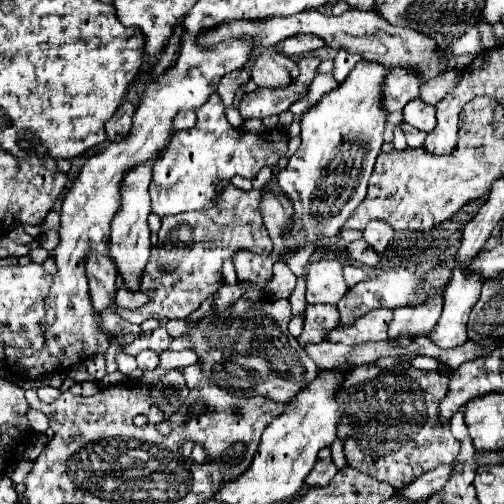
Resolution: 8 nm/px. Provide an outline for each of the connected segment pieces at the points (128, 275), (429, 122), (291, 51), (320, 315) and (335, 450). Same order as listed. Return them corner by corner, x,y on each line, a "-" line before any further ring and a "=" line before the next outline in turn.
151,158
139,166
135,166
133,170
129,170
123,176
121,182
121,206
117,210
117,214
111,220
111,260
115,262
117,270
121,272
121,276
125,278
125,282
131,286
131,290
139,290
137,286
137,278
143,272
147,260
149,260
149,252
151,252
151,242
149,242
149,226
147,226
147,216
151,212
149,208
149,184
153,178
153,164
157,162
157,158
=
411,100
403,110
405,122
423,130
431,132
435,128
435,106
423,102
423,100
=
299,34
299,36
291,36
291,38
283,40
283,44
275,46
275,50
285,54
285,56
299,56
299,54
313,52
313,50
317,50
321,46
323,46
323,40
319,40
317,36
=
335,304
307,306
299,344
305,346
307,342
323,342
327,328
335,328
335,324
339,324
339,308
=
335,440
331,444
331,454
333,454
333,462
337,464
337,468
343,468
347,462
345,462
345,452
343,452
343,440

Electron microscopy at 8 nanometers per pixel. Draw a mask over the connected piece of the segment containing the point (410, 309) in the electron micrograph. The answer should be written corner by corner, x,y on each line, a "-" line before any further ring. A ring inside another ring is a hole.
433,292
419,306
399,306
393,310
393,320
389,324
389,338
399,336
399,332
415,332
415,336
427,334
441,316
443,292

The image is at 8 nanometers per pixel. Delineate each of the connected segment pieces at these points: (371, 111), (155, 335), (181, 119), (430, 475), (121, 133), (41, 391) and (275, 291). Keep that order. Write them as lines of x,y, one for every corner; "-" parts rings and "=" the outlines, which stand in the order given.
363,62
357,64
357,68
347,76
347,80
325,94
313,108
309,108
301,118
301,144
297,152
289,158
287,166
277,172
277,180
281,190
285,190
285,196
293,204
291,214
291,226
283,232
285,250
277,254
277,258
289,258
297,254
307,242
315,244
315,254
323,254
319,250
319,240
323,236
331,238
335,236
343,224
347,222
347,216
363,202
367,194
367,182
373,172
375,158
383,144
383,126
385,126
385,112
379,108
379,88
383,88
383,64
377,62
=
157,328
153,332
147,332
143,336
139,336
135,342
127,344
121,348
123,354
129,354
129,356
137,356
139,352
143,350
155,350
155,352
163,352
167,350
167,344
171,342
171,336
167,334
165,328
=
189,110
189,112
179,112
177,116
175,116
175,120
173,120
173,128
171,128
171,132
179,132
179,130
185,130
185,128
191,128
191,126
195,126
195,112
193,110
=
443,464
443,466
435,468
435,470
419,476
409,486
405,486
401,490
401,494
405,498
409,498
409,500
423,500
423,498
427,500
431,494
439,492
447,484
447,480
451,478
451,474
455,474
455,466
453,464
=
123,102
119,106
119,110
115,112
115,116
111,120
107,120
105,130
111,142
121,142
133,128
133,114
135,114
135,104
127,104
=
43,384
43,386
37,388
37,394
39,394
39,398
41,398
43,402
51,402
51,400
57,400
57,396
59,396
61,392
59,392
59,388
55,388
55,386
51,386
51,384
=
275,262
273,278
269,280
269,298
289,298
295,288
295,274
285,262

